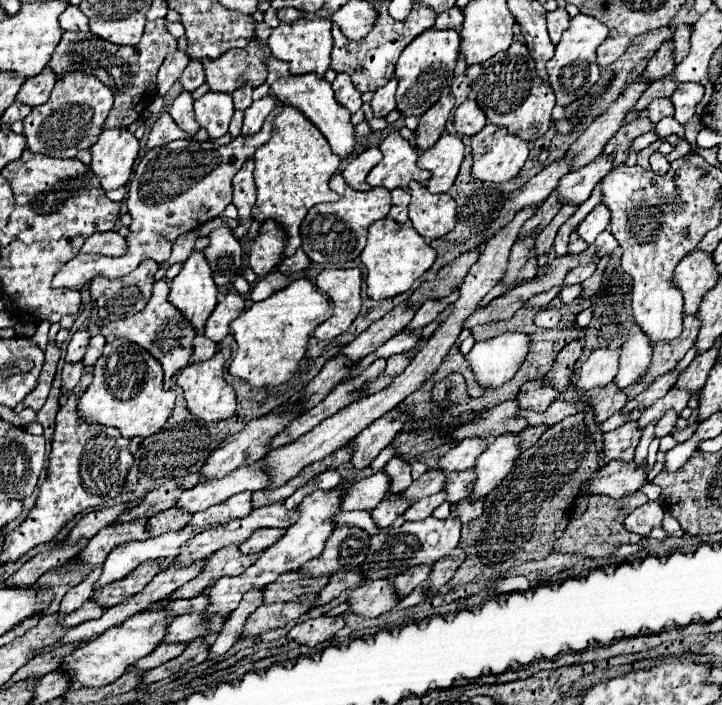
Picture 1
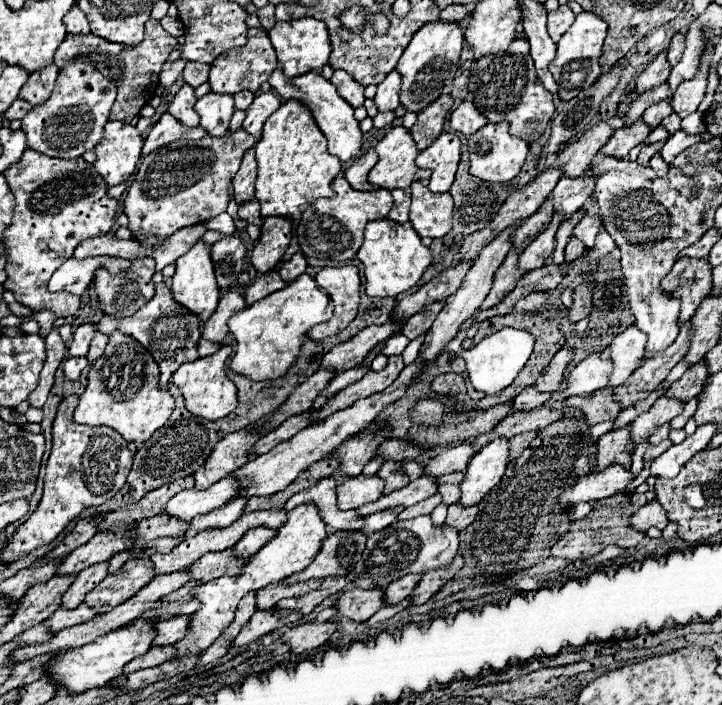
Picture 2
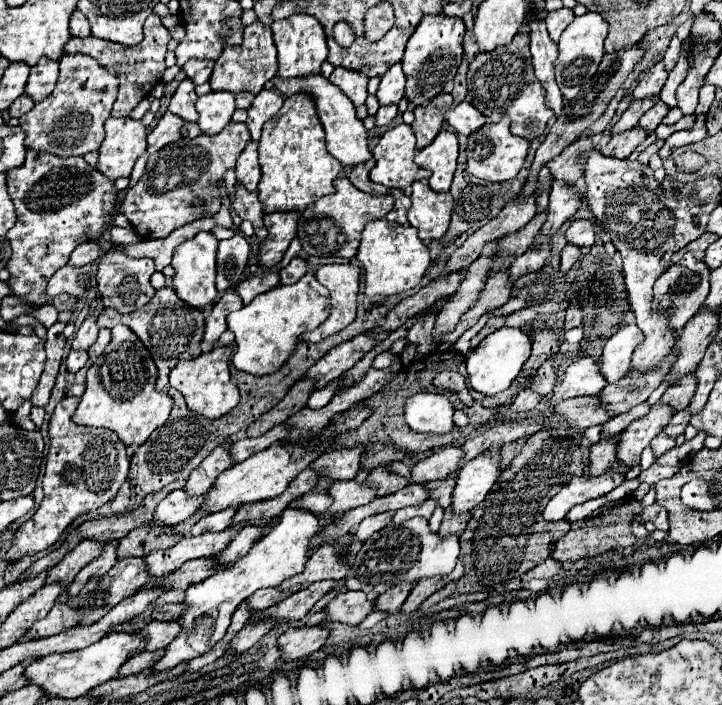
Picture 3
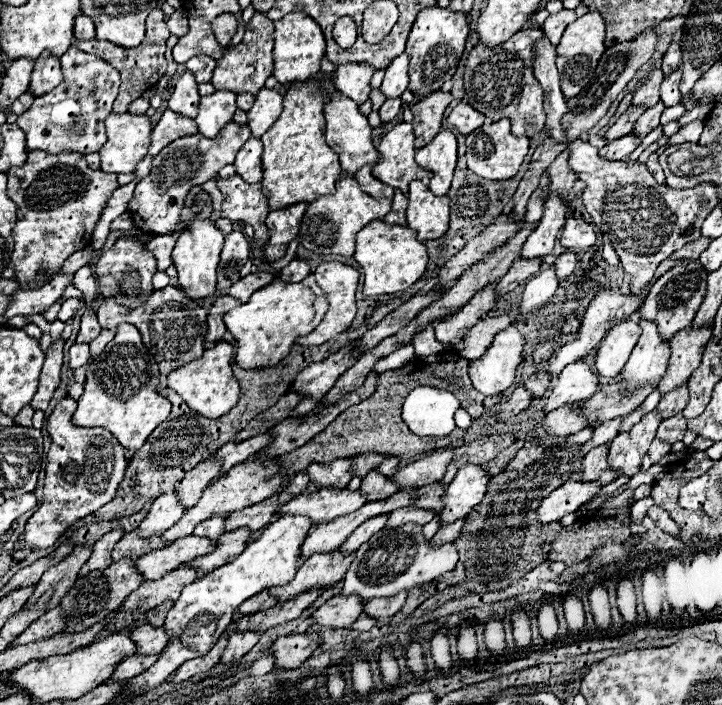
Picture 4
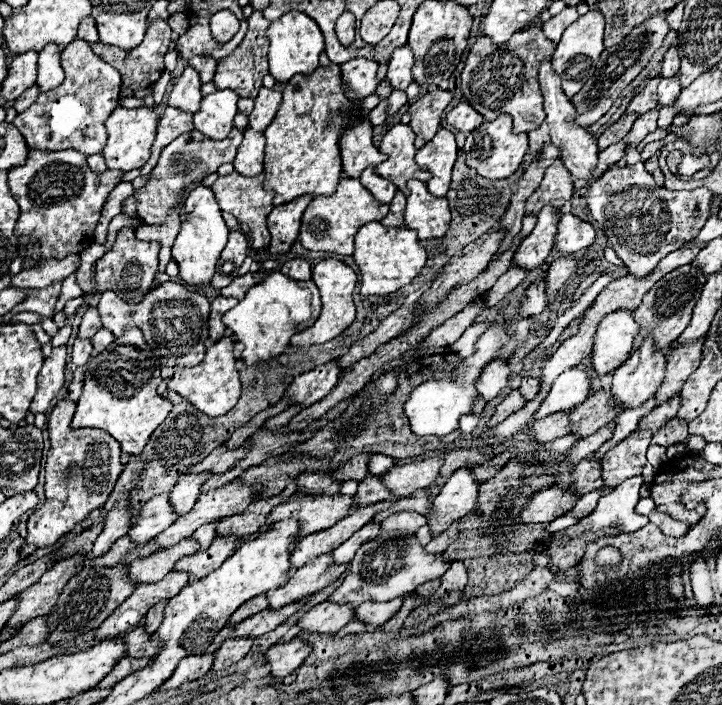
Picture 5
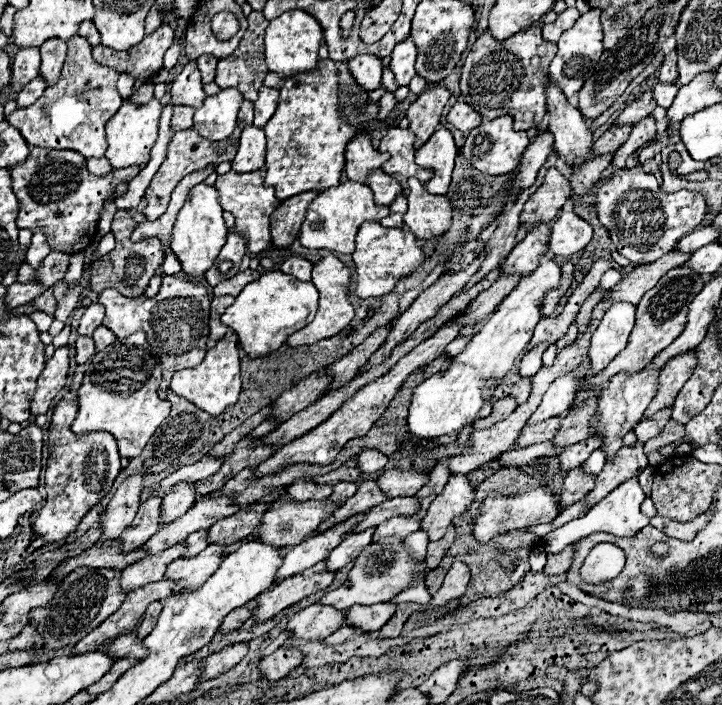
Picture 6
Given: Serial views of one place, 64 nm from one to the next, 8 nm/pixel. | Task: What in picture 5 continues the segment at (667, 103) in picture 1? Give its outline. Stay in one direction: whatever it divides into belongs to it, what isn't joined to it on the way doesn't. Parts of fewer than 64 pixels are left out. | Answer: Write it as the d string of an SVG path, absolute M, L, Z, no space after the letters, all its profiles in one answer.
M656 106L654 112L648 112L646 116L638 118L638 120L634 122L634 126L632 126L632 130L628 132L628 138L626 138L626 152L628 152L630 148L636 148L650 132L654 132L654 130L658 128L658 126L656 126L658 110L660 110L660 106Z

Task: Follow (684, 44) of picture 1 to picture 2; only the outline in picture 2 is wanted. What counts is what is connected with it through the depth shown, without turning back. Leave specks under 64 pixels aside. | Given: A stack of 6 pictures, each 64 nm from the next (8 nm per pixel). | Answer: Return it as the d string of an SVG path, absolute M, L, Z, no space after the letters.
M676 32L674 38L672 38L672 42L670 42L670 48L668 48L668 62L670 62L672 66L680 60L682 48L684 48L684 34Z

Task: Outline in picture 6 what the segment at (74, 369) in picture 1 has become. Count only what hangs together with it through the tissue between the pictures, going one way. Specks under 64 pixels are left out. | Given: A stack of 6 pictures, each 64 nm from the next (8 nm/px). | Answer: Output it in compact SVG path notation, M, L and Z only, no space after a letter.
M78 336L76 338L76 364L84 364L96 354L92 336Z

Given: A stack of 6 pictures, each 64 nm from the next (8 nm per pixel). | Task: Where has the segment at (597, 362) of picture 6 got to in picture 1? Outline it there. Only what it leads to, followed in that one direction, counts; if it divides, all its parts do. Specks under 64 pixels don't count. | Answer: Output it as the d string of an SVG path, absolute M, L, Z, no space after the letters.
M634 332L620 344L620 366L614 378L618 388L626 388L634 384L640 376L644 376L646 368L650 366L650 342L644 332Z

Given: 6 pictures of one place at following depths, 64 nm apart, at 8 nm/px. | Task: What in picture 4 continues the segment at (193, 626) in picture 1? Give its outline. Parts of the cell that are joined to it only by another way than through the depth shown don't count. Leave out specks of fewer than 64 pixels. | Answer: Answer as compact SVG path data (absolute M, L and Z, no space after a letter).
M150 624L136 628L130 634L130 640L136 644L136 654L142 656L152 656L152 654L160 654L162 648L166 646L166 632L162 628L154 628Z

